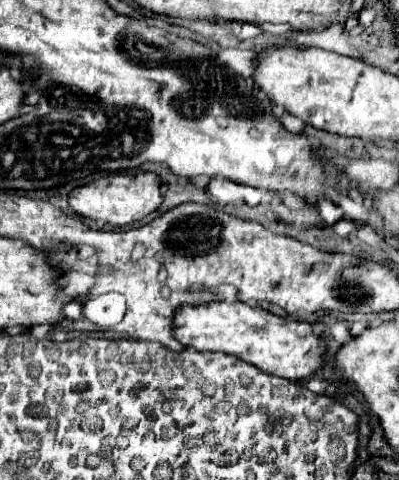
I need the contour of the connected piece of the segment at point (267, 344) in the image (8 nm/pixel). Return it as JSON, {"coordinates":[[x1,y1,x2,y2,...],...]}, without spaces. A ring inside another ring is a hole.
{"coordinates":[[209,303,197,307,181,307,173,321,173,335,197,351,223,351,241,357,265,373,279,375,291,381,311,379,323,369,327,343,313,333,307,321,289,321,265,309,249,307,247,303]]}

